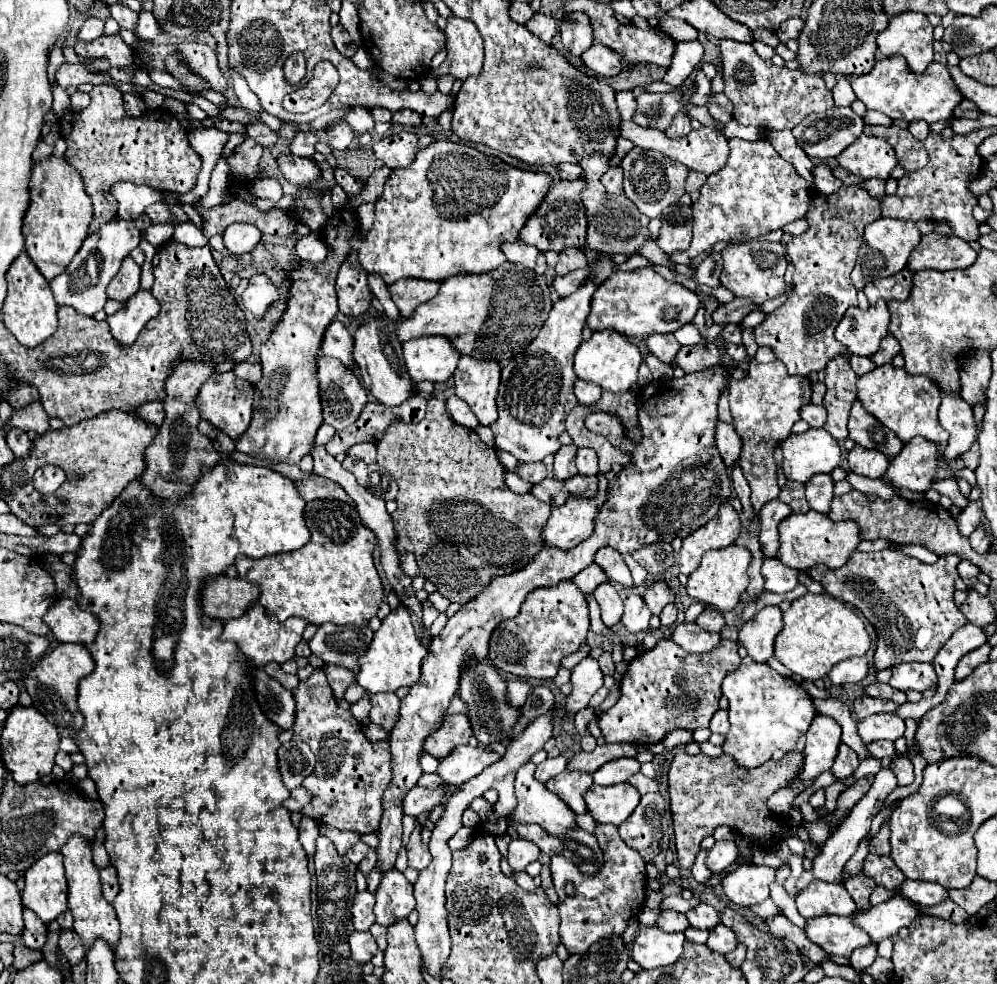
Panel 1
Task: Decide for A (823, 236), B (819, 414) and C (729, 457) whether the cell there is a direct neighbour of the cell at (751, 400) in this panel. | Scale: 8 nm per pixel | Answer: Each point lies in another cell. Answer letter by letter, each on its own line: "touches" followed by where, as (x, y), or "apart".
A: touches (787, 369)
B: touches (801, 407)
C: touches (740, 439)

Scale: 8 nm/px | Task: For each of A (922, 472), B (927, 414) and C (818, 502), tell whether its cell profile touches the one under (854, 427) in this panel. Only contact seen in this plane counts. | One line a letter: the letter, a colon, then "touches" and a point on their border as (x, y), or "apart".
A: touches (897, 453)
B: touches (879, 420)
C: apart

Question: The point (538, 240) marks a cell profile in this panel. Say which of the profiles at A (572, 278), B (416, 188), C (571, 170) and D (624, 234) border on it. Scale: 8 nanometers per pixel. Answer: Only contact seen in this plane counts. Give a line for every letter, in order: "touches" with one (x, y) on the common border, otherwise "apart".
A: apart
B: touches (536, 208)
C: touches (569, 180)
D: touches (585, 208)

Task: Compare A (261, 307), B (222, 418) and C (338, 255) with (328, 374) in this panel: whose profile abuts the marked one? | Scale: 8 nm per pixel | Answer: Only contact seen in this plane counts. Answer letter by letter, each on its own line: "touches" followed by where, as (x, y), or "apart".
A: apart
B: apart
C: touches (318, 387)

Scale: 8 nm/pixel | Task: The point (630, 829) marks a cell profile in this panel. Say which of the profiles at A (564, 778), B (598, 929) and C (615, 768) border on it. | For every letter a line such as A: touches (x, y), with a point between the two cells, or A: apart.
A: apart
B: touches (630, 846)
C: apart

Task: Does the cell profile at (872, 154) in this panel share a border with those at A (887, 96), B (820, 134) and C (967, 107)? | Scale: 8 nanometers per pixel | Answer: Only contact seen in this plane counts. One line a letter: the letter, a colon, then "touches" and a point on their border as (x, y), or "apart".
A: apart
B: touches (849, 144)
C: apart

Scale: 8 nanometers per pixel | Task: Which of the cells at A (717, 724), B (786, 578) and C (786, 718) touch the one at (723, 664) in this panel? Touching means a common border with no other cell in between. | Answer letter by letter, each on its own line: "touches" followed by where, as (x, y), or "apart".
A: touches (711, 717)
B: apart
C: touches (725, 676)

